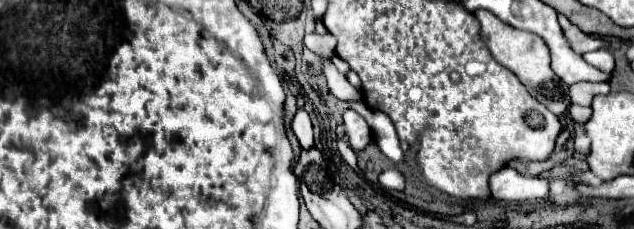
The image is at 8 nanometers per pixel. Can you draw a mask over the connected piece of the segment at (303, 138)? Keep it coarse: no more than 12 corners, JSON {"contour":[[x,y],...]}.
{"contour":[[297,109],[291,129],[301,147],[313,147],[311,117]]}

